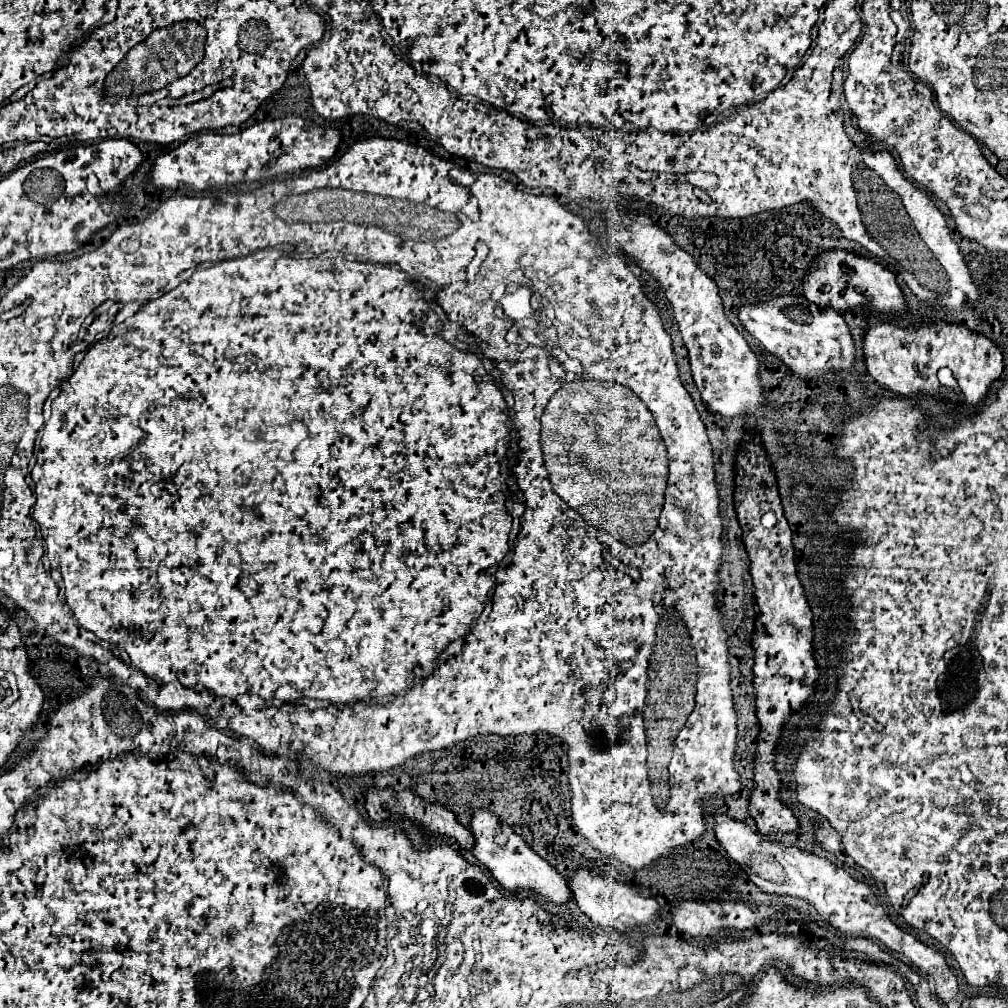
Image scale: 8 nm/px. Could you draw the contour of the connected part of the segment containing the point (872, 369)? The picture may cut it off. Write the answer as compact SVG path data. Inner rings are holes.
M870 322L870 328L864 336L864 356L870 376L884 388L900 396L914 394L940 394L936 372L942 366L948 366L958 380L960 390L964 392L966 404L976 406L986 398L992 382L996 382L1004 372L1002 352L988 338L976 336L964 326L934 322L924 324L920 330L904 330L892 324Z

